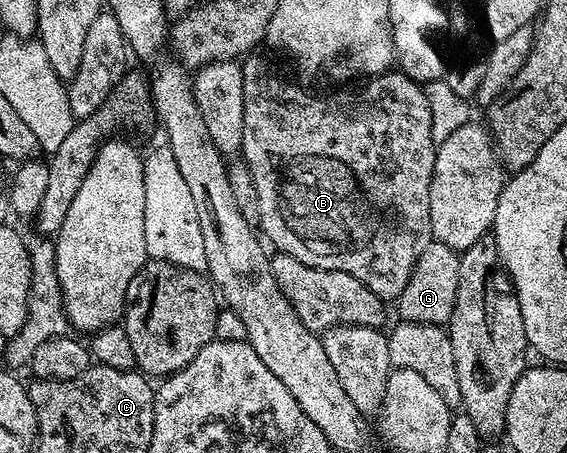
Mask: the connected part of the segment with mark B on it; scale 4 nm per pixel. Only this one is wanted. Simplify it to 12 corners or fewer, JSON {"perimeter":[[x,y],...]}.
{"perimeter":[[242,61],[273,250],[385,303],[432,240],[402,71],[315,97]]}

